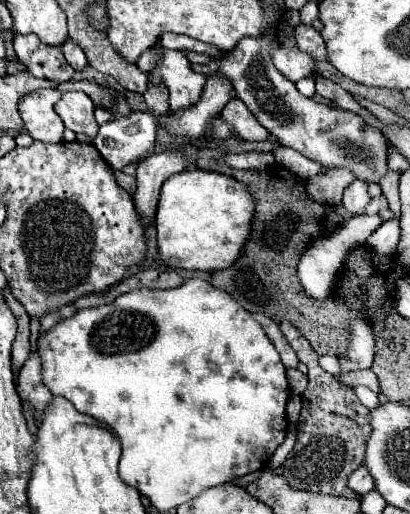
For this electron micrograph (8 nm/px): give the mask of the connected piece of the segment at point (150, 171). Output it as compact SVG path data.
M181 152L149 154L137 164L137 192L133 194L133 202L143 228L147 228L155 220L161 184L183 168L185 158Z

